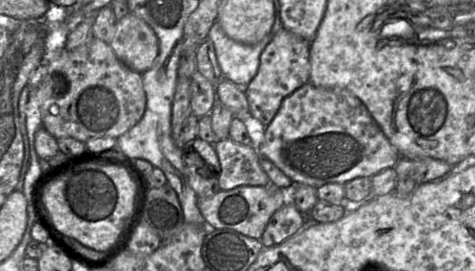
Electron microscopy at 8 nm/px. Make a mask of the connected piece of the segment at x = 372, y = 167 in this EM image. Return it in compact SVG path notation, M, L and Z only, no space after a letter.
M311 82L303 85L286 97L281 103L280 109L272 122L266 127L265 139L260 147L259 154L262 158L267 158L273 162L285 175L294 183L312 186L316 189L329 183L339 183L345 185L358 177L372 177L387 168L393 168L400 159L397 149L389 142L376 120L372 117L364 103L353 93L345 88L323 88L316 87Z

